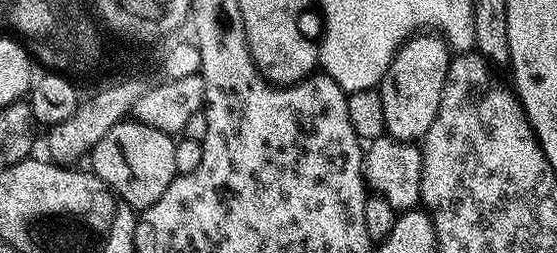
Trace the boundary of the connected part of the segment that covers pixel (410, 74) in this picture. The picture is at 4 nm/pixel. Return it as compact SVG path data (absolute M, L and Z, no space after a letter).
M418 32L401 44L379 87L388 137L411 143L424 139L431 120L435 120L435 112L439 112L450 61L451 47L440 33Z

